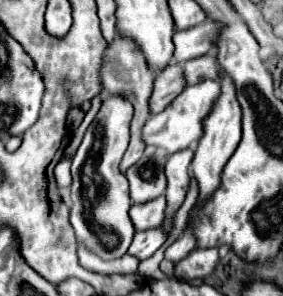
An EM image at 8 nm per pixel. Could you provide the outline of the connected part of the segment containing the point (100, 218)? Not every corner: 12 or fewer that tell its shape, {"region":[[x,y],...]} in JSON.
{"region":[[106,97],[72,161],[78,245],[122,257],[134,237],[120,161],[132,105]]}

